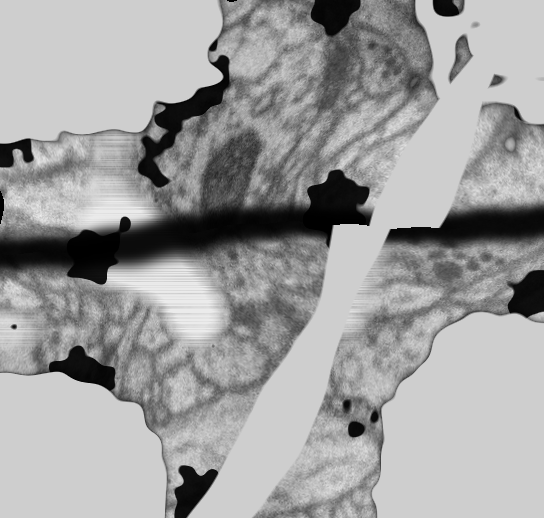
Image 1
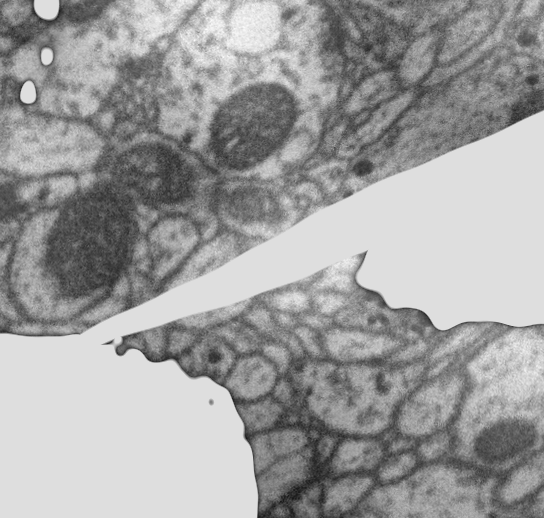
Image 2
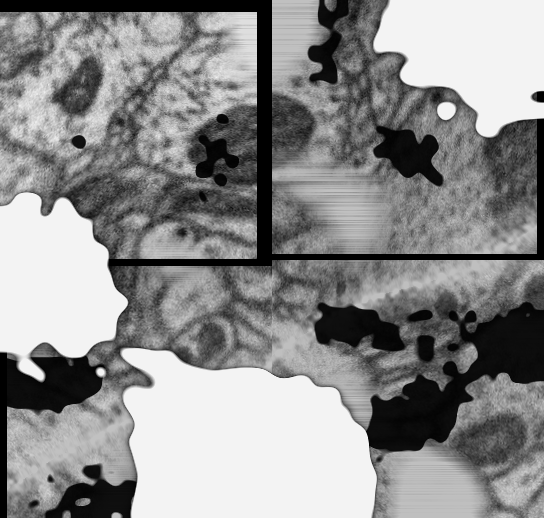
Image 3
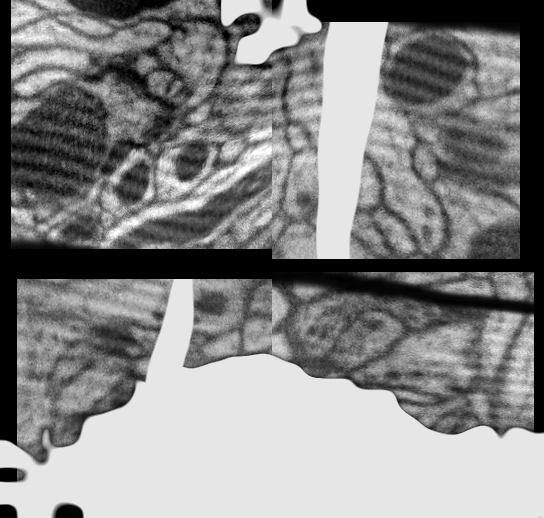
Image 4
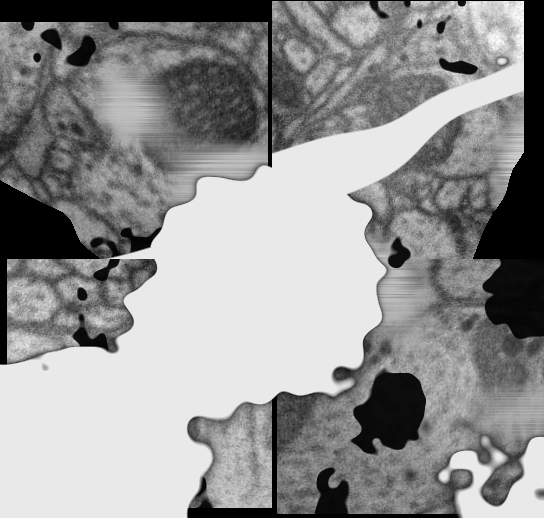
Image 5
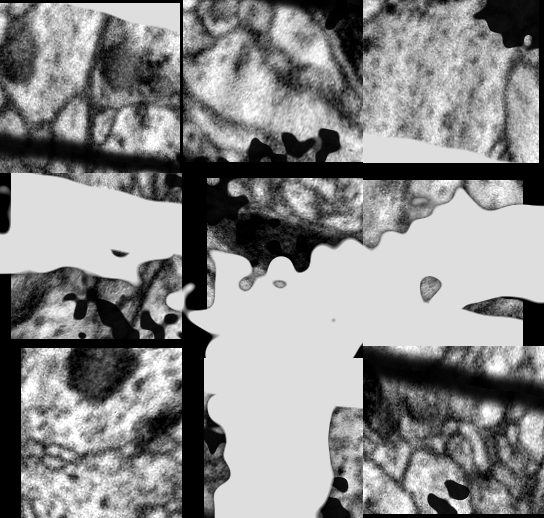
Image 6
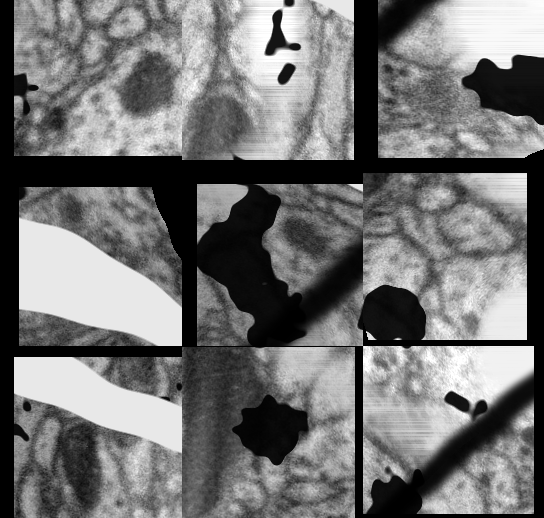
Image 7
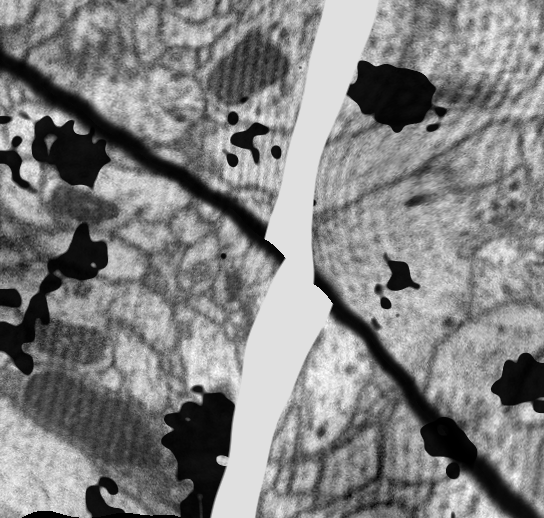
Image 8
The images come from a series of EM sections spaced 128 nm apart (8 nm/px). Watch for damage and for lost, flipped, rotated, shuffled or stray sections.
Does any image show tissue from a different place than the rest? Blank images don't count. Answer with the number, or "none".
4

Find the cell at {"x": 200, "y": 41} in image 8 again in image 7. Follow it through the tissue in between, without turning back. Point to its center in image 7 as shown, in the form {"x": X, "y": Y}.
{"x": 362, "y": 220}

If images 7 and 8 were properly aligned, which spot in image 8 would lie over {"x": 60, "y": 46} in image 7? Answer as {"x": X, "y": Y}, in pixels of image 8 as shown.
{"x": 186, "y": 269}

